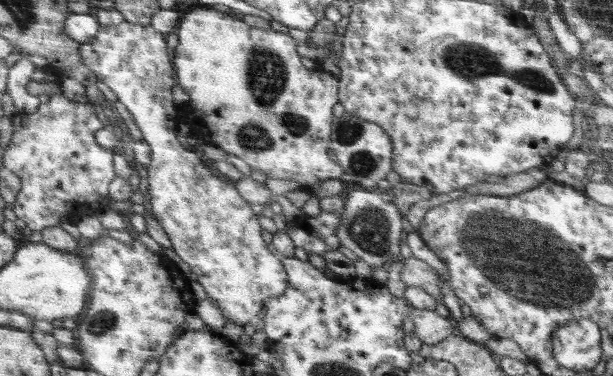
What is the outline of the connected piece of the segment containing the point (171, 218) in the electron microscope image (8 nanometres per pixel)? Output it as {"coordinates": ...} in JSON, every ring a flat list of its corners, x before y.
{"coordinates":[[128,21,117,25,104,26,97,36,90,41,81,43,81,61,93,71,97,78,109,86,110,92,116,94,130,112,136,126,143,134,143,139,150,145,151,161,147,166,149,189,152,197,153,215,170,238,172,248,180,258,188,264,190,271,198,276,198,281,204,292,216,300,222,316,242,325,250,323,254,316,260,314,262,304,267,298,281,296,286,288,286,271,282,262,268,250,266,242,262,240,262,228,258,224,256,214,242,199,232,180,222,174,208,170,195,152,186,150,178,144,176,132,168,128,172,124,172,84,174,82,174,67,166,50,164,33,154,27,142,26]]}

